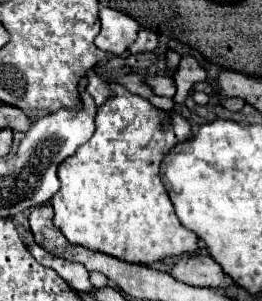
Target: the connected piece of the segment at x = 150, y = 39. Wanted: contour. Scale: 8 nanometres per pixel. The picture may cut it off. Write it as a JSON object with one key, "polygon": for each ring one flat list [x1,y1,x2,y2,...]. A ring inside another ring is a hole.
{"polygon":[[140,28,140,30,138,30,138,38,136,38,136,42,128,48,128,52,132,52,132,54,152,52,152,50,156,50,156,46,158,46,158,36,156,36,152,30]]}

